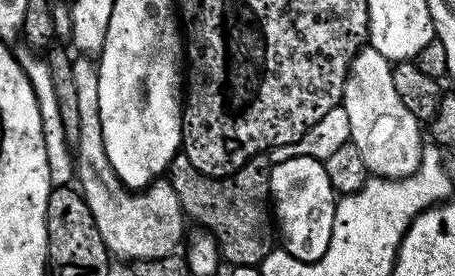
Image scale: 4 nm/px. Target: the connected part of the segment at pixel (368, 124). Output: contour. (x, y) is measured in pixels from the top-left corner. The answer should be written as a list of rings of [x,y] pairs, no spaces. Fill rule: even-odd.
[[[359,49],[346,76],[341,105],[348,111],[349,140],[364,155],[364,163],[373,176],[401,179],[417,171],[424,148],[423,126],[404,107],[400,95],[396,95],[396,87],[392,87],[392,62],[380,51]]]

